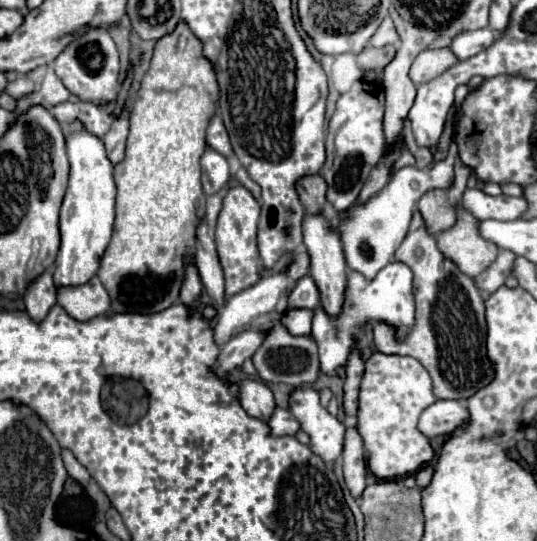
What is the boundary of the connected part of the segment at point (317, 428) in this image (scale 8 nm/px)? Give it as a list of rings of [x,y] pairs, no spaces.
[[[296,388],[290,392],[288,410],[302,424],[302,430],[310,436],[312,452],[322,460],[336,460],[342,452],[344,424],[330,416],[320,404],[320,394],[312,388]]]

